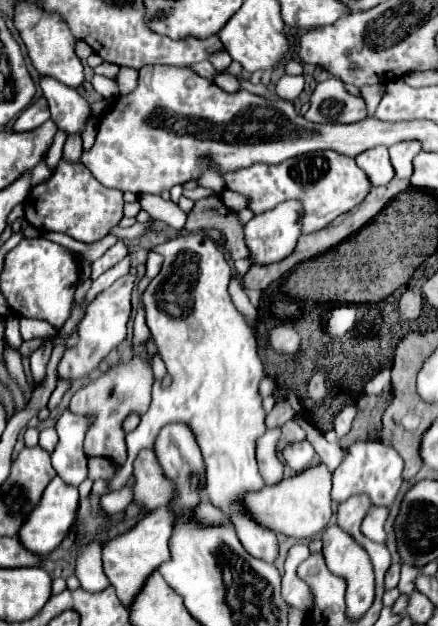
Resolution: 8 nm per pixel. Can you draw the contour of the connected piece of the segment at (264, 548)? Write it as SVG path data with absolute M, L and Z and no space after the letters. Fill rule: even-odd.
M190 232L178 238L182 240L168 240L152 248L164 258L164 264L160 274L150 280L142 294L146 324L156 340L158 354L166 364L172 384L164 392L152 392L148 412L142 416L138 428L126 436L126 462L108 483L103 480L94 482L87 498L79 500L77 518L92 514L92 495L102 495L125 486L133 473L136 454L144 448L152 450L156 434L168 422L184 422L194 432L202 450L208 480L206 496L214 506L230 516L246 552L254 558L274 562L278 554L276 534L260 528L240 506L242 492L260 490L260 486L264 486L254 456L256 440L266 432L266 412L258 392L266 374L258 356L256 336L228 294L232 272L216 242L202 232Z

